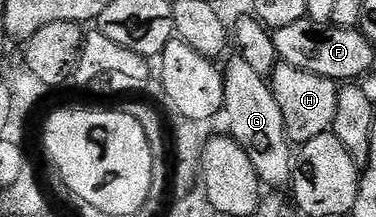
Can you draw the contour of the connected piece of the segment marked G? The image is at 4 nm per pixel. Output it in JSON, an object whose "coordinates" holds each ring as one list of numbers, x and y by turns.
{"coordinates":[[231,55,226,62,224,117,226,116,226,124,230,127,227,128,228,135,242,147,244,154,248,154,263,185,270,190,282,190,292,180,292,145,284,130,284,114,280,114,280,102,276,102,269,79,256,74,256,70,252,70,252,66,248,66,242,56]]}

